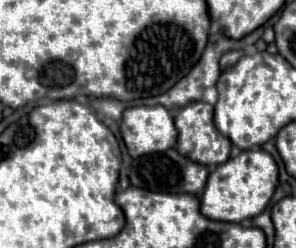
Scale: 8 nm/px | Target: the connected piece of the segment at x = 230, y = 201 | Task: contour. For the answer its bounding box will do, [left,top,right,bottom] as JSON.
[200,149,278,223]

